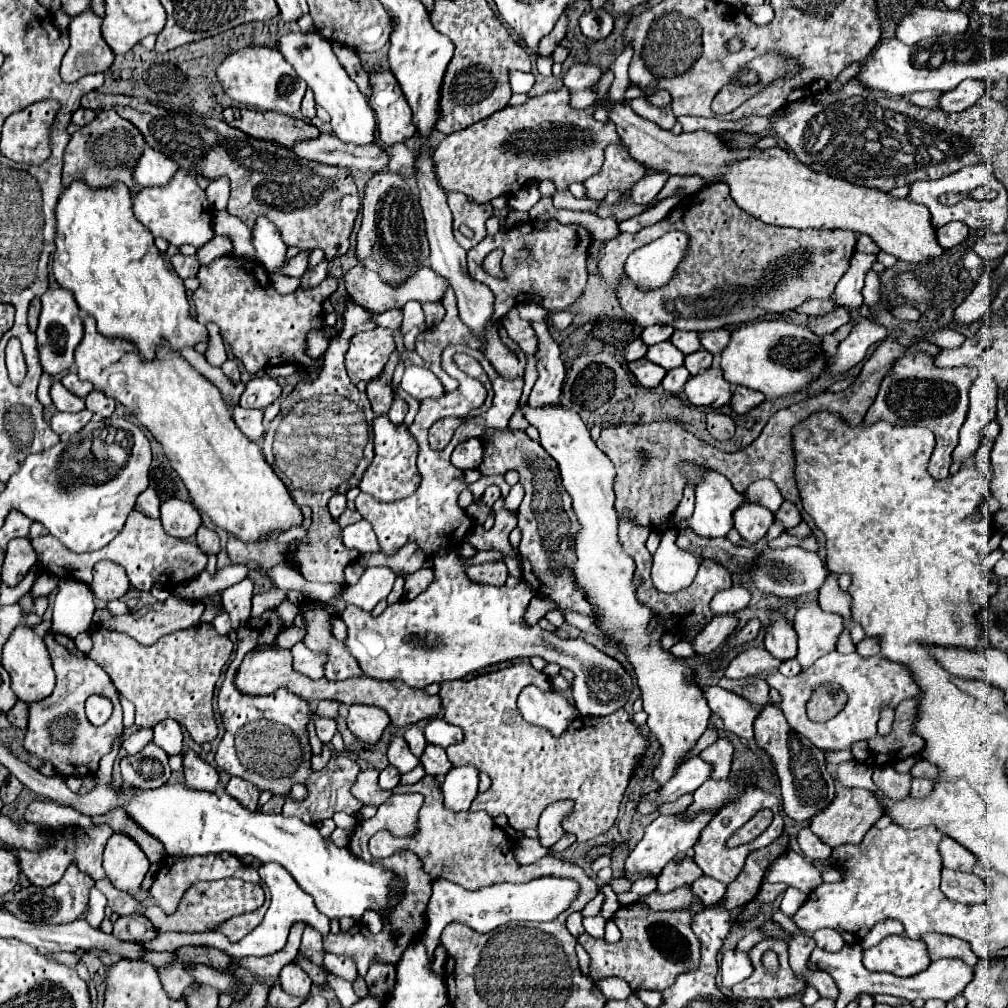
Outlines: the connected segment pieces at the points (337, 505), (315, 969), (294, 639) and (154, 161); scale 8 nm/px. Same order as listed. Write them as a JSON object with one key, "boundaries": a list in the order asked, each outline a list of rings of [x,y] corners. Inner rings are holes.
{"boundaries":[[[[333,494],[331,496],[331,500],[329,500],[329,512],[331,512],[331,516],[337,520],[343,512],[345,512],[345,496],[343,494]]],[[[297,956],[295,964],[299,964],[299,966],[301,966],[301,968],[303,968],[303,970],[309,974],[309,978],[313,980],[313,984],[323,984],[323,982],[325,982],[325,972],[323,972],[319,966],[311,964],[309,960],[305,960],[305,958]]],[[[301,622],[301,626],[299,626],[299,628],[283,630],[283,632],[281,632],[281,636],[277,638],[277,646],[279,646],[279,648],[291,648],[293,644],[301,642],[301,640],[305,638],[305,634],[307,634],[307,626],[305,626],[305,622]]],[[[145,146],[141,158],[137,160],[133,180],[139,186],[159,186],[159,184],[169,182],[169,178],[173,176],[177,168],[179,166],[173,160],[169,160],[165,154]]]]}

